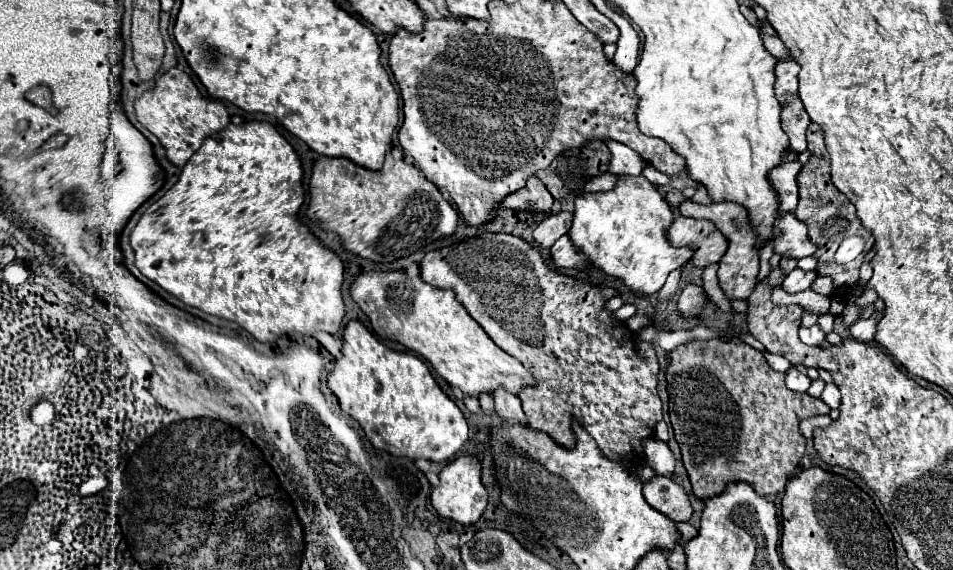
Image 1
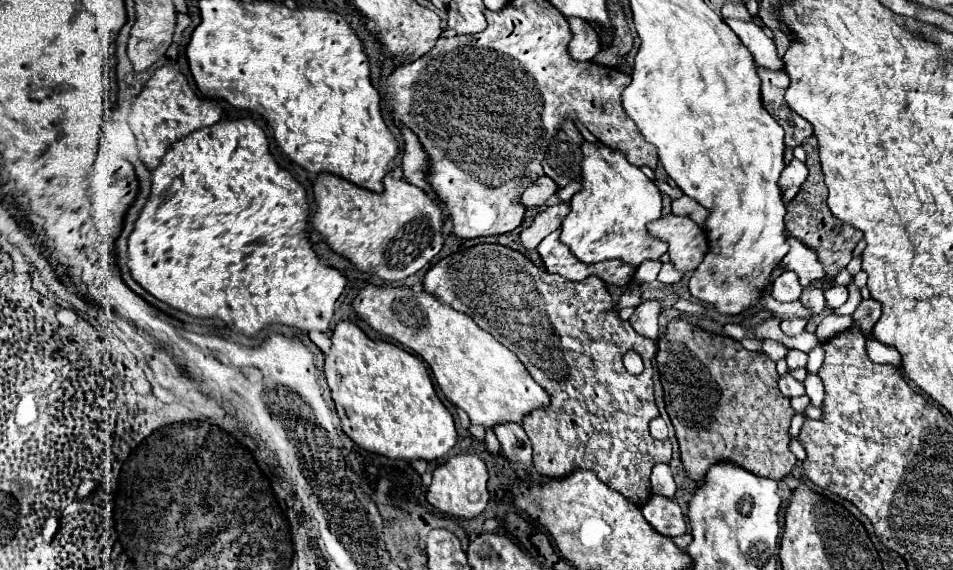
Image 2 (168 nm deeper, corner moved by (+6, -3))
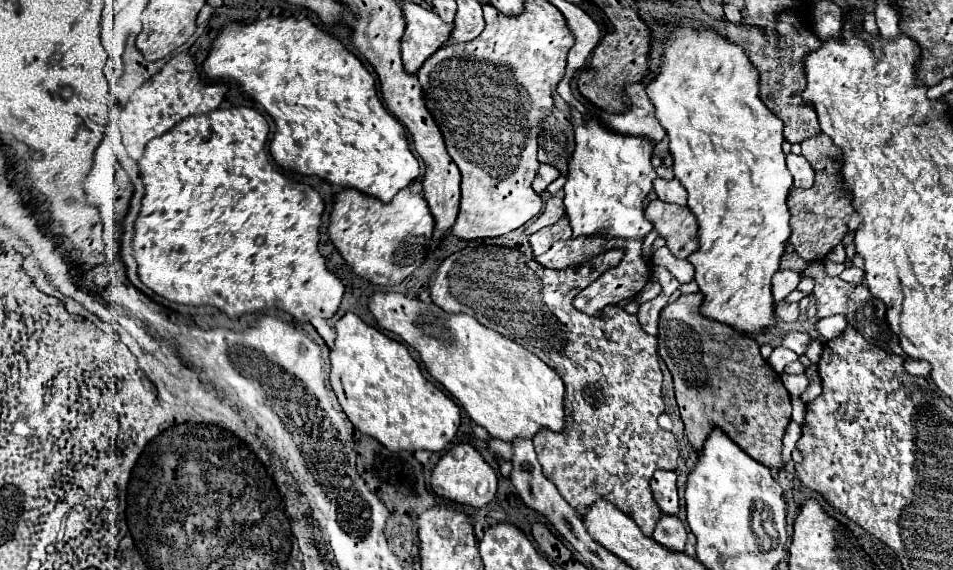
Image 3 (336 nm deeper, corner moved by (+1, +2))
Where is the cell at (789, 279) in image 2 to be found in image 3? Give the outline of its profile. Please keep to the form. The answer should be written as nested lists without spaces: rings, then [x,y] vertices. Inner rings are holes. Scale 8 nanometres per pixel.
[[[777,270],[773,276],[773,298],[775,302],[783,300],[789,292],[793,292],[799,284],[801,276],[793,270]]]

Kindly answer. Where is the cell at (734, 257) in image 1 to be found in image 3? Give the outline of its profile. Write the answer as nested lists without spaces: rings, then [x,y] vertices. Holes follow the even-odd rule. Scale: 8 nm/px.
[[[655,178],[653,190],[657,192],[657,196],[663,202],[673,202],[673,204],[679,204],[679,206],[687,204],[687,192],[685,192],[685,188],[681,186],[681,182],[677,178],[673,178],[673,180]]]

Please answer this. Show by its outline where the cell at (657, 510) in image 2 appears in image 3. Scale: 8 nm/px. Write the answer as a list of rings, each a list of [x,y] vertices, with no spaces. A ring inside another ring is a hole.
[[[661,516],[659,524],[657,524],[655,532],[653,532],[653,540],[657,540],[657,544],[661,544],[663,548],[667,548],[671,552],[685,552],[687,532],[685,532],[679,518]]]

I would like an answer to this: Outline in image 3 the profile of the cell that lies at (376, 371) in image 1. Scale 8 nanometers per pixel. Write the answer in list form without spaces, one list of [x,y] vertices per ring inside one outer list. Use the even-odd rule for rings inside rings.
[[[351,312],[345,314],[335,324],[335,330],[337,330],[337,338],[335,338],[335,350],[331,352],[329,380],[339,398],[341,408],[345,410],[353,426],[363,434],[379,440],[383,446],[387,446],[393,452],[399,450],[441,452],[457,434],[459,420],[461,420],[461,412],[457,404],[423,376],[419,364],[411,358],[409,350],[401,342],[387,338],[383,332],[365,324],[359,316]]]

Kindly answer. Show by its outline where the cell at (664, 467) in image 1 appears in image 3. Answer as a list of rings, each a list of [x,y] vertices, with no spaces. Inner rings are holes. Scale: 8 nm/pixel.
[[[655,472],[651,478],[653,498],[657,500],[661,514],[667,514],[667,516],[677,516],[679,512],[675,480],[677,480],[675,472]]]

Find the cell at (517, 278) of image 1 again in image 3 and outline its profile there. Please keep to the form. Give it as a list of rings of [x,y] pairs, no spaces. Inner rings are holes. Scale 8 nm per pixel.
[[[481,244],[481,246],[473,246],[473,248],[463,248],[463,250],[451,254],[449,258],[445,258],[445,260],[441,262],[441,266],[437,268],[437,272],[435,272],[433,278],[431,278],[431,300],[433,300],[439,308],[443,308],[445,312],[449,312],[449,314],[469,314],[469,316],[477,318],[483,326],[489,326],[489,328],[497,330],[499,334],[511,338],[511,340],[517,342],[519,346],[527,348],[529,352],[533,352],[535,356],[539,356],[541,360],[545,360],[545,362],[563,378],[565,390],[567,390],[567,392],[565,392],[565,418],[567,418],[567,420],[565,420],[565,432],[561,432],[561,434],[555,434],[555,432],[539,432],[539,434],[533,438],[539,464],[543,466],[543,474],[557,486],[557,490],[561,492],[561,496],[573,506],[573,510],[575,510],[579,516],[585,516],[587,508],[589,508],[595,500],[603,498],[603,500],[615,504],[615,506],[617,506],[621,512],[625,512],[629,518],[633,518],[633,522],[641,528],[641,532],[643,532],[645,536],[653,536],[653,530],[655,530],[655,524],[657,524],[659,518],[661,518],[661,512],[657,510],[657,504],[655,504],[655,500],[653,500],[653,494],[651,494],[651,488],[649,488],[649,480],[651,480],[651,476],[653,476],[655,470],[677,470],[677,460],[679,460],[679,448],[677,448],[675,436],[673,436],[671,432],[663,430],[663,428],[657,424],[659,414],[665,412],[665,404],[663,404],[663,398],[661,398],[663,374],[661,374],[661,368],[659,368],[657,338],[655,338],[655,336],[649,336],[649,334],[641,328],[637,316],[627,314],[625,310],[621,310],[621,306],[609,306],[609,312],[603,312],[601,318],[591,318],[591,316],[587,316],[587,314],[583,314],[583,312],[577,312],[577,310],[573,308],[573,304],[571,304],[573,298],[575,298],[583,288],[587,288],[587,286],[591,284],[591,280],[597,280],[603,272],[607,272],[609,268],[615,268],[621,260],[623,260],[623,250],[621,250],[621,248],[613,248],[613,250],[607,250],[607,252],[599,254],[599,256],[595,256],[593,260],[583,262],[581,266],[569,266],[569,268],[565,268],[565,270],[549,270],[549,268],[543,268],[541,264],[535,262],[535,272],[533,272],[531,266],[529,266],[529,262],[527,262],[527,258],[525,258],[519,250],[515,250],[515,248],[505,248],[505,246],[485,246],[485,244]]]

